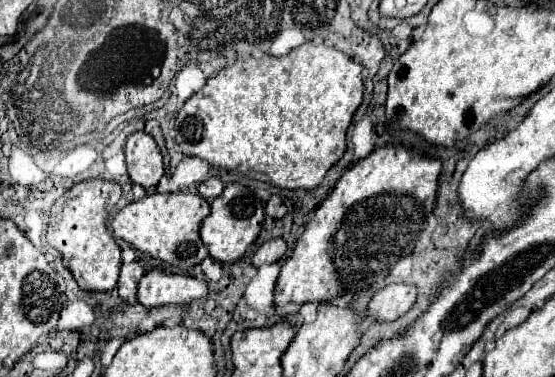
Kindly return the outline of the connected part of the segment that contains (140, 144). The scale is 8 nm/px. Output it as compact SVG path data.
M145 131L131 133L125 145L127 171L133 183L143 185L145 191L153 191L163 177L163 155L151 135Z

